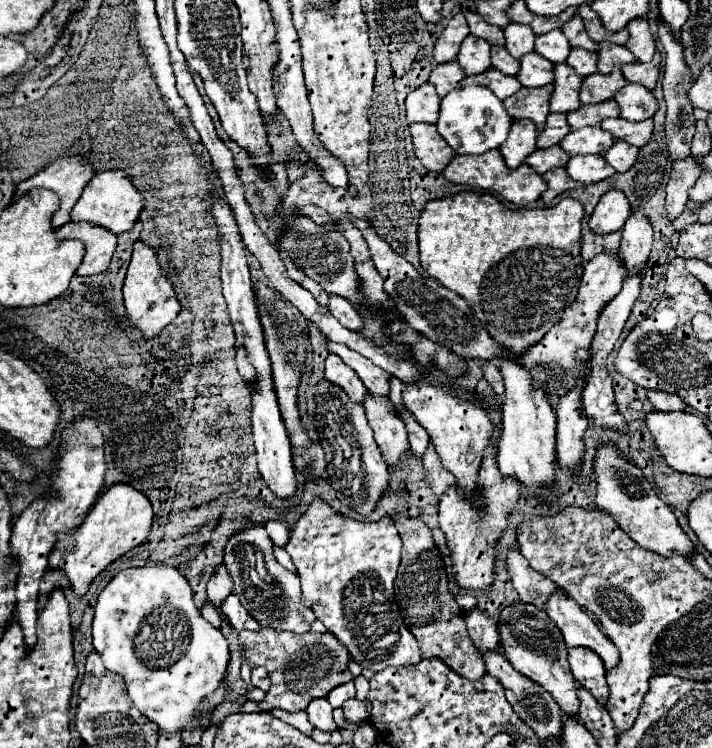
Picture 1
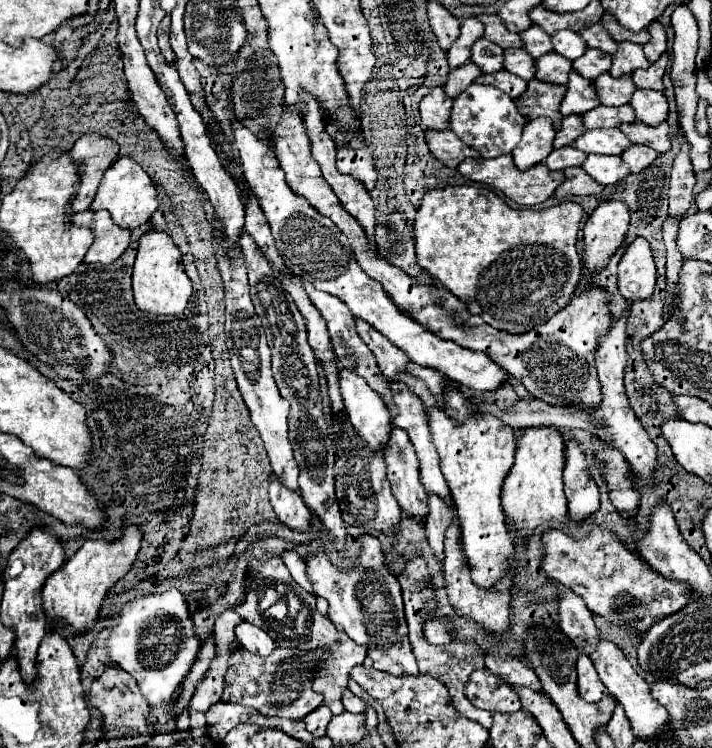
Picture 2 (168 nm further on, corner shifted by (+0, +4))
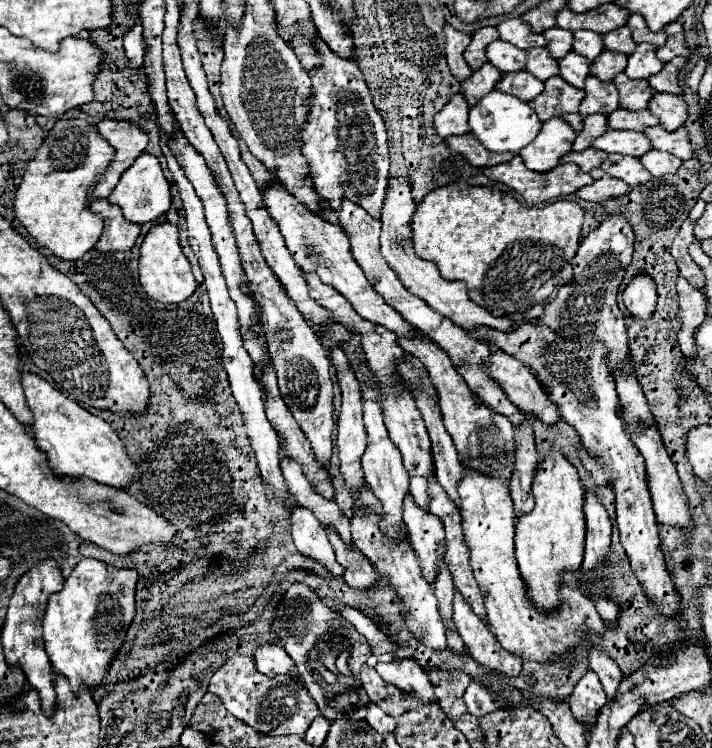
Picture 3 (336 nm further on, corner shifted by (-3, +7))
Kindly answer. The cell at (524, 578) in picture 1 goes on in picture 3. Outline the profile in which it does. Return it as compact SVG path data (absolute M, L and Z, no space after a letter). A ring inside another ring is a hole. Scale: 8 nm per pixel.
M596 644L588 648L588 662L590 662L590 668L598 674L604 686L604 692L608 694L608 698L612 698L622 680L622 672L618 664L608 656L608 652L602 646L596 646Z

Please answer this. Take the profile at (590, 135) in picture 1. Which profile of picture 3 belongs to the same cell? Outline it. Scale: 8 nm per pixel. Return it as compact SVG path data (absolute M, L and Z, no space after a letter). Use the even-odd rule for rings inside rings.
M606 130L602 136L594 138L590 146L604 152L628 154L634 158L640 158L644 152L652 148L650 140L642 132L634 130Z

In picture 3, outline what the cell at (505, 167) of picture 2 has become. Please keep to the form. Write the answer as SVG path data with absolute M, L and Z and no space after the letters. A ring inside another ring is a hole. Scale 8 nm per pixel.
M514 156L510 162L504 162L504 164L496 164L496 166L488 166L488 168L482 168L482 174L488 176L490 180L496 180L496 182L502 182L506 186L510 186L512 190L516 190L528 204L542 204L542 202L548 202L552 198L560 198L560 196L568 196L572 192L576 192L576 188L582 188L584 184L590 184L592 178L586 174L586 172L580 172L580 168L572 162L568 164L558 164L556 168L548 170L548 172L532 172L524 166L522 158L520 156Z

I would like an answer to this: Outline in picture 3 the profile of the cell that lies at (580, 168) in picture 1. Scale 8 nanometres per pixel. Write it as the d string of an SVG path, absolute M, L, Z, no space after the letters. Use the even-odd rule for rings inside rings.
M608 154L608 158L600 164L600 170L608 172L618 180L624 180L630 186L640 186L652 180L652 174L640 164L638 158L622 156L622 154Z

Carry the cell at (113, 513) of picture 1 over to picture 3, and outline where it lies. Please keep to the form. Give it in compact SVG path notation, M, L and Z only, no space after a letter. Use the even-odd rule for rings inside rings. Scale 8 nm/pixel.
M84 558L64 580L64 588L50 596L42 638L54 670L70 680L74 692L80 684L94 688L104 682L106 666L124 642L126 628L134 618L136 580L138 572L132 568L116 568Z

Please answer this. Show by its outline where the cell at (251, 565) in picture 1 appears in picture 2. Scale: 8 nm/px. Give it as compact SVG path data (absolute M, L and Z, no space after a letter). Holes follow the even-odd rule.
M249 557L249 569L251 569L251 577L247 583L249 593L245 595L245 601L235 607L235 611L243 619L261 627L267 635L271 635L279 647L295 647L301 651L317 649L319 664L315 671L313 689L319 695L323 695L323 705L327 705L335 715L341 715L345 711L343 703L341 703L341 695L347 687L349 671L353 665L363 663L365 645L353 643L345 633L339 633L335 625L325 615L321 615L317 611L315 597L309 595L303 587L299 587L293 581L293 577L289 575L289 571L281 559L273 557L269 561L261 561L257 557ZM324 651L331 654L330 659L333 659L335 665L331 665L331 663L327 665L326 660L322 659Z

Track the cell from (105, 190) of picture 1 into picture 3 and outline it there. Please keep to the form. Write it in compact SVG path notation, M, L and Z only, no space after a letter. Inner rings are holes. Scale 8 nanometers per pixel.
M148 152L140 154L136 158L136 162L120 176L120 182L116 184L116 188L108 196L108 202L120 206L124 218L128 222L136 222L136 224L152 222L158 216L166 214L168 208L170 208L170 184L168 184L168 180L162 174L158 158L148 154Z

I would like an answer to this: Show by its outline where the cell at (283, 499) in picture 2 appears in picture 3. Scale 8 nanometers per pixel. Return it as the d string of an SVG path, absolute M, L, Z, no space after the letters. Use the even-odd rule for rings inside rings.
M292 506L288 522L290 522L290 532L292 532L298 552L318 560L334 576L342 576L342 568L334 558L332 546L330 546L328 536L324 532L322 524L318 522L318 518L312 512L308 512L308 508Z

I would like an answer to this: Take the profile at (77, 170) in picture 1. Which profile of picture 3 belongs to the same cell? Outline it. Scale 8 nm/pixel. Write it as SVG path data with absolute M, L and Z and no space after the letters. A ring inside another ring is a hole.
M100 120L96 124L96 130L116 150L112 162L108 164L102 178L92 190L92 198L108 198L112 192L112 186L116 186L116 180L122 176L122 172L128 166L132 166L138 154L146 150L148 138L138 126L122 120Z

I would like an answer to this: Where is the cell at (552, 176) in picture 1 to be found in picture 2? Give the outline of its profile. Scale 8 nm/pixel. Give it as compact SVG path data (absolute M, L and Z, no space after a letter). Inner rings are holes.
M581 167L565 169L565 177L565 183L555 191L557 199L565 199L569 195L599 195L605 189L605 185L591 179Z

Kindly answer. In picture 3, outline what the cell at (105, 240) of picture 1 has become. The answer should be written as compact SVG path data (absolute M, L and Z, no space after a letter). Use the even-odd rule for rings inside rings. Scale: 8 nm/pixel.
M92 200L90 210L104 218L104 232L96 244L98 252L126 252L136 244L140 226L126 222L118 206L106 200Z

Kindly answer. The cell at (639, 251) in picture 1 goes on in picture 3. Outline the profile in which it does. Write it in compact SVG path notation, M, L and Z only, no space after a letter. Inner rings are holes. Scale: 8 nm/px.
M640 272L636 274L626 290L622 292L622 298L624 298L624 306L628 308L628 312L636 318L648 318L652 316L654 308L656 308L656 298L658 298L658 292L656 292L656 284L652 280L652 276Z

